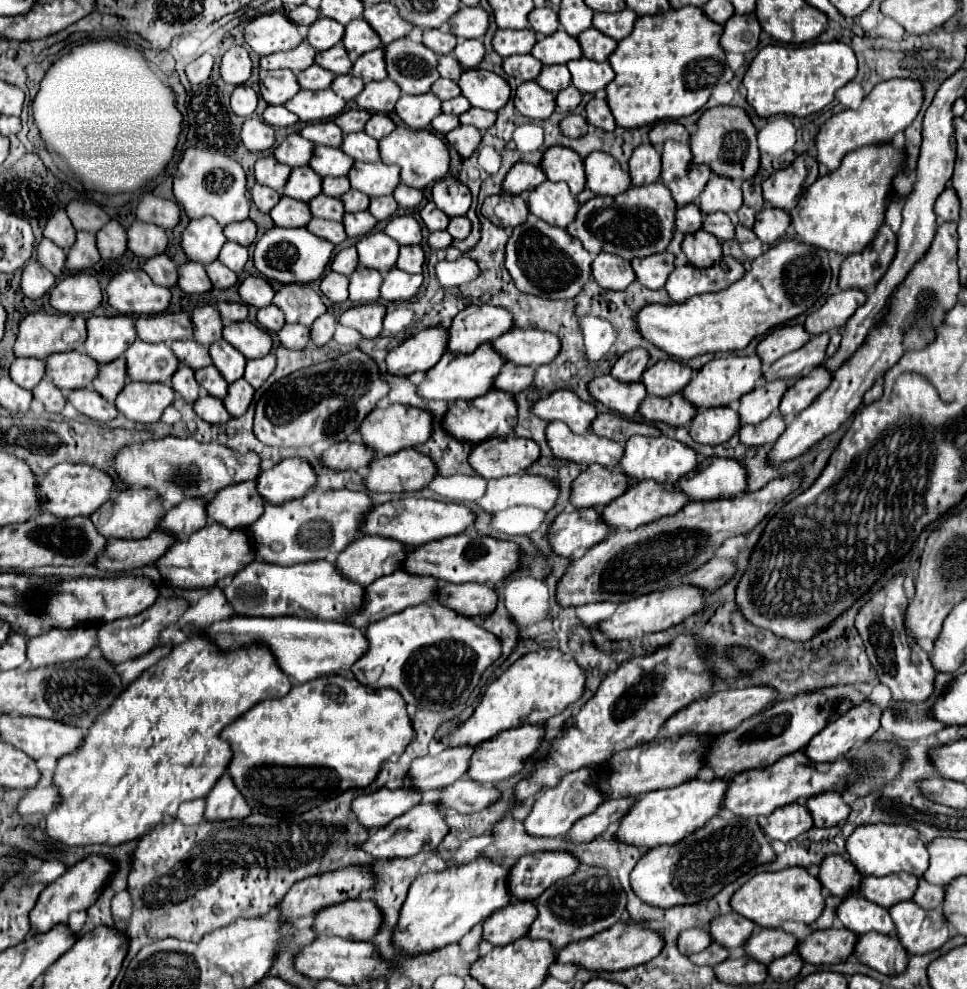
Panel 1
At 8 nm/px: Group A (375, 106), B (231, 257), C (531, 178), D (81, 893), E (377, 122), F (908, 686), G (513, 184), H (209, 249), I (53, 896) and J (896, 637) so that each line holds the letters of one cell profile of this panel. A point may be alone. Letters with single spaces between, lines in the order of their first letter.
A
B
C G
D I
E
F J
H

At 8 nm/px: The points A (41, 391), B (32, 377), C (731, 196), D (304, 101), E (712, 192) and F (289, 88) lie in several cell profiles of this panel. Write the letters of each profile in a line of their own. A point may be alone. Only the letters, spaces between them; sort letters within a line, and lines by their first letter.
A
B
C E
D
F

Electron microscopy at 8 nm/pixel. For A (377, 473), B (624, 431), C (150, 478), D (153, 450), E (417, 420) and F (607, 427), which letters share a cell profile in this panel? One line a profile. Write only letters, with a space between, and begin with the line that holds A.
A
B F
C D
E

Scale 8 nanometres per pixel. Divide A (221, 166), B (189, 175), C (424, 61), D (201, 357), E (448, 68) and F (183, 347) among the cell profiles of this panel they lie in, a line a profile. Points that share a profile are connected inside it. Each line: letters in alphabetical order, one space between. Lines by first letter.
A B
C
D F
E

